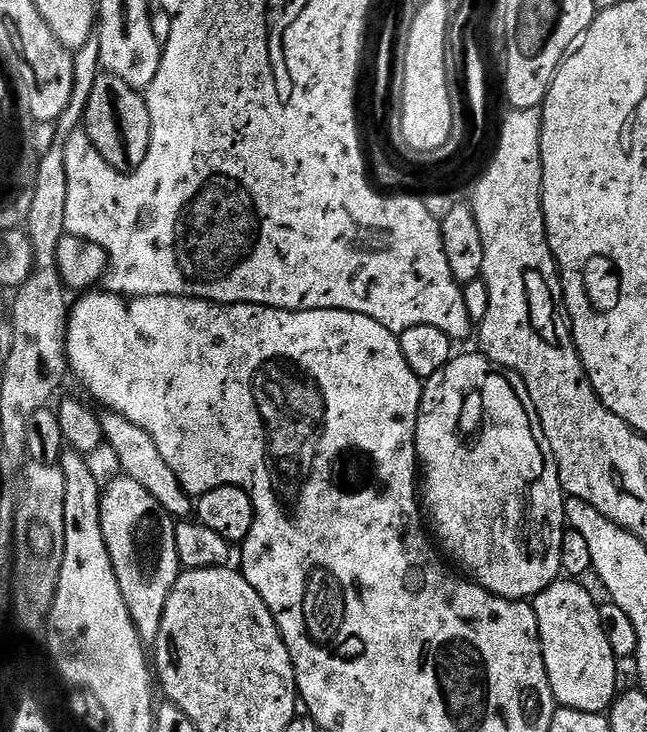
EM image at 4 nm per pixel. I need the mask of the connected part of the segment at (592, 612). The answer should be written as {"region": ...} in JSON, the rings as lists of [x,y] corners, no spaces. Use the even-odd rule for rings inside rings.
{"region":[[[558,578],[546,590],[542,590],[531,601],[530,607],[536,613],[536,625],[540,631],[540,647],[544,650],[544,665],[548,671],[548,681],[552,687],[552,695],[555,696],[557,705],[563,706],[565,709],[573,712],[586,712],[589,714],[597,714],[596,712],[607,713],[611,709],[614,701],[617,699],[618,691],[616,692],[616,667],[618,661],[614,650],[610,650],[610,641],[606,638],[606,630],[602,630],[602,622],[600,621],[600,609],[597,601],[592,601],[592,596],[580,584],[575,584],[572,580],[564,580]]]}

